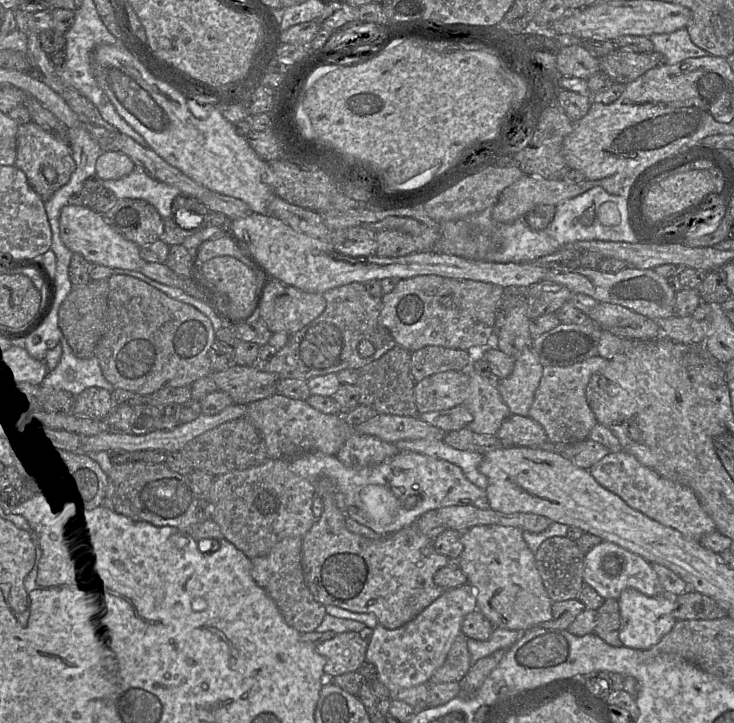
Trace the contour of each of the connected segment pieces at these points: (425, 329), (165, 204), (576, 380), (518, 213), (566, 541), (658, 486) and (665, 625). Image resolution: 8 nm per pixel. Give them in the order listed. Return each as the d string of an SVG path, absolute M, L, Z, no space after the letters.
M437 275L416 276L399 280L389 294L381 298L382 308L379 315L380 324L388 329L397 346L413 353L426 346L442 346L470 352L483 350L494 345L496 315L504 288L491 283L467 279L451 279Z
M139 168L129 175L115 180L103 180L102 186L114 193L117 199L140 199L153 205L163 219L171 215L172 202L181 192L178 188L157 181Z
M597 355L566 367L543 367L529 417L543 427L548 441L557 445L567 445L589 438L592 428L598 421L587 402L586 388L591 376L604 369L607 363L607 359Z
M523 175L502 191L492 208L492 219L497 224L511 223L519 218L524 218L529 211L538 205L557 206L559 203L574 198L595 186L600 186L600 180L585 179L580 183L573 183L563 179L548 180L542 177Z
M551 537L535 554L536 568L553 602L577 599L584 584L585 554L567 537Z
M623 450L608 453L588 471L602 487L618 495L631 508L690 539L700 540L704 535L716 531L714 521L691 489L661 477Z
M628 588L621 592L617 602L621 616L619 638L624 647L648 650L668 634L677 623L672 616L674 598L670 595L649 597L635 589Z

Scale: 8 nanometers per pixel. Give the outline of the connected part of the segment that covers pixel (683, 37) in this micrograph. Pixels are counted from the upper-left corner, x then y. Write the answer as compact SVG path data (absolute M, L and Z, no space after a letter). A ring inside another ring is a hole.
M686 27L671 33L652 34L649 36L654 51L665 57L665 64L673 65L688 58L707 56L709 53L696 46Z

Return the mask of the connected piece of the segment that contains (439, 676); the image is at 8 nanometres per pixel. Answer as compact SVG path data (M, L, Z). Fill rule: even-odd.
M460 634L453 643L444 664L430 678L428 686L454 681L461 682L471 666L467 638Z

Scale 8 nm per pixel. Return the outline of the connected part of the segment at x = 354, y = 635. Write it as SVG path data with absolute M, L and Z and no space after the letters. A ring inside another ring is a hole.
M356 631L336 633L333 638L317 644L317 652L326 659L326 679L357 671L366 661L367 647L368 644Z

